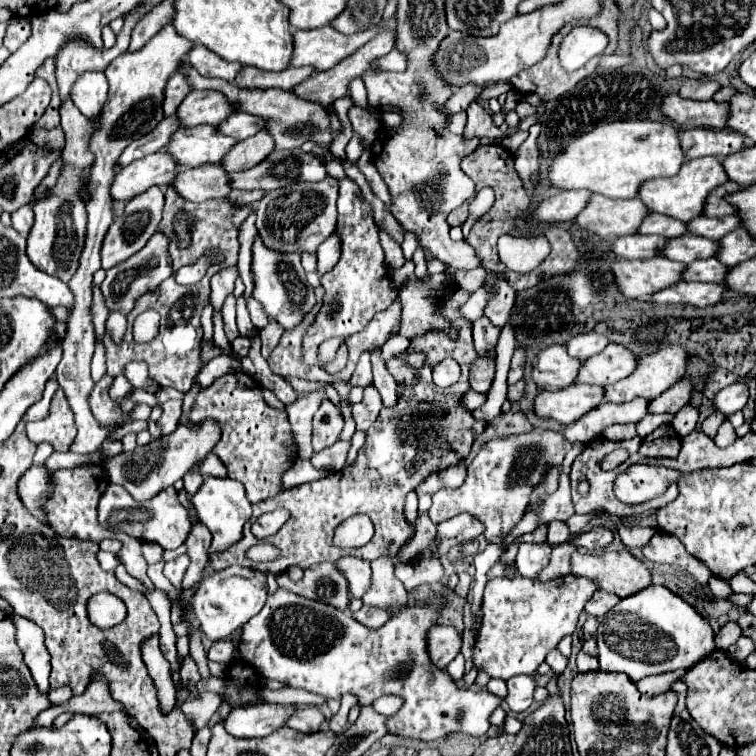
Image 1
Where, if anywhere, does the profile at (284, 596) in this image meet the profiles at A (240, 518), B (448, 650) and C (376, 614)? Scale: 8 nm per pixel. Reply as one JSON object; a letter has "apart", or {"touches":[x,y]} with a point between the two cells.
{"A":"apart","B":{"touches":[428,649]},"C":{"touches":[366,625]}}

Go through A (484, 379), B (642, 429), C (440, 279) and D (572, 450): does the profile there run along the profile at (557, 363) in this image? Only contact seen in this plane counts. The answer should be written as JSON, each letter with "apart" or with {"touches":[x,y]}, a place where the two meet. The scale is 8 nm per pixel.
{"A":"apart","B":"apart","C":"apart","D":"apart"}

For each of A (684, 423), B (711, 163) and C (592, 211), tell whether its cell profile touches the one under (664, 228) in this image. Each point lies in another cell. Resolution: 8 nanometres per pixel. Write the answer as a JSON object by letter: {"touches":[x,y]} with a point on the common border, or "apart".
{"A":"apart","B":{"touches":[669,216]},"C":{"touches":[642,222]}}

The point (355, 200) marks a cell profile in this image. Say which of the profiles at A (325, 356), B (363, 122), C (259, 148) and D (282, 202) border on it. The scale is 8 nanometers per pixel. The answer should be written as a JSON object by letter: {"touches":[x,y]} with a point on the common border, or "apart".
{"A":{"touches":[331,337]},"B":"apart","C":"apart","D":{"touches":[336,206]}}

